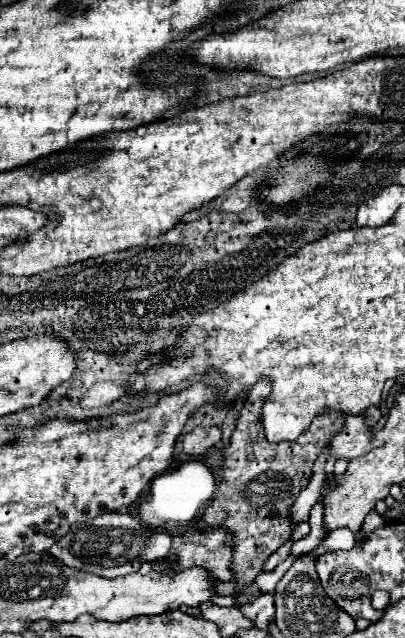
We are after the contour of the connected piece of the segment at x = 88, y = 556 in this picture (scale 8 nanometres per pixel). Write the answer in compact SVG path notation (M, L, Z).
M108 513L84 525L72 525L72 529L60 537L48 553L64 565L112 579L138 571L146 561L166 557L170 553L170 543L172 537L166 531L150 531L140 517L130 517L128 513Z

